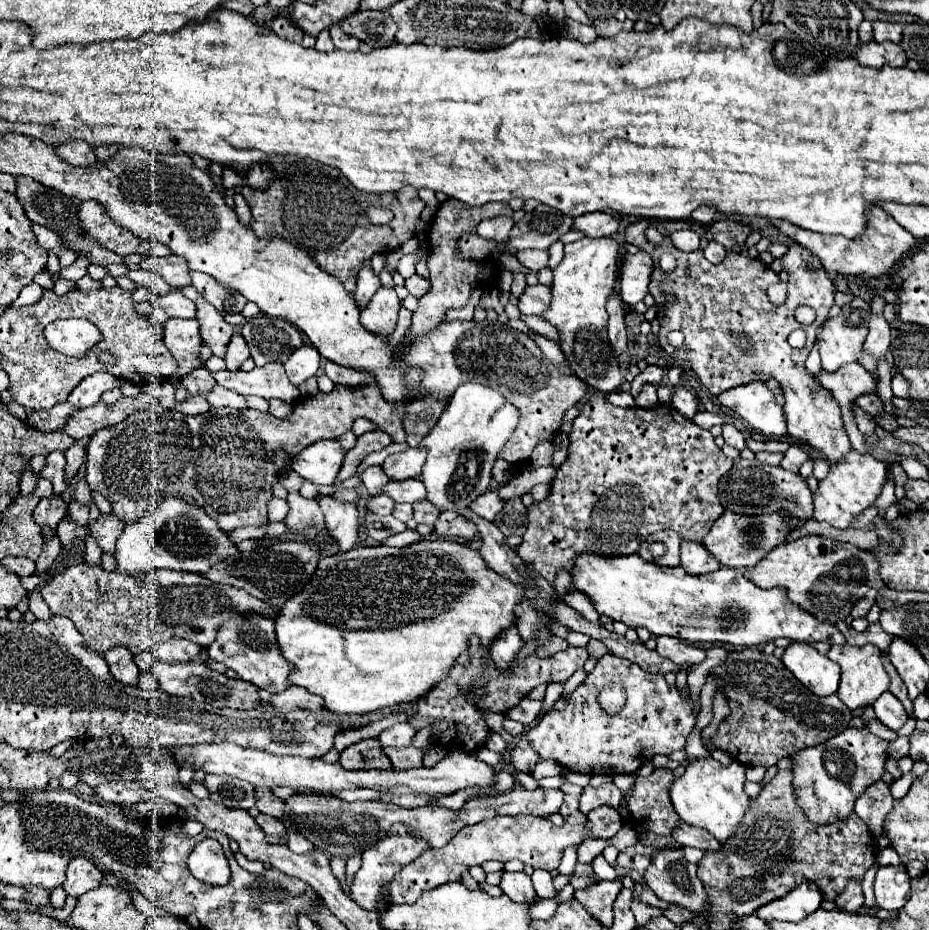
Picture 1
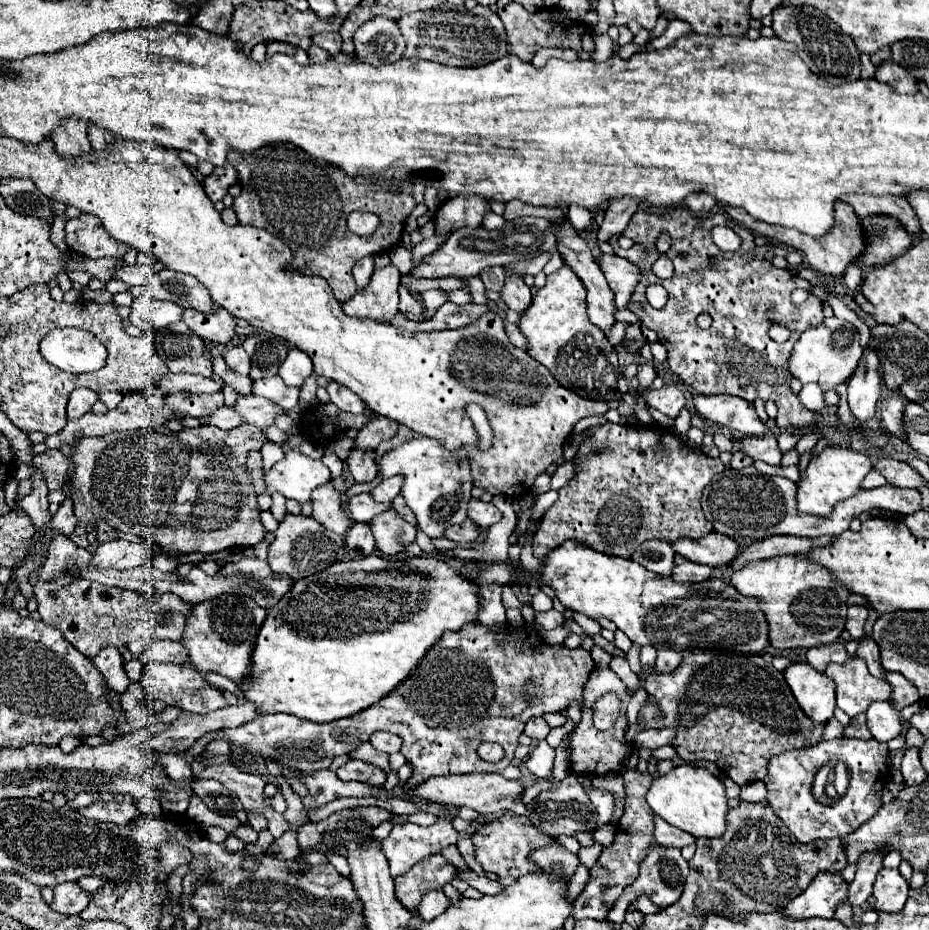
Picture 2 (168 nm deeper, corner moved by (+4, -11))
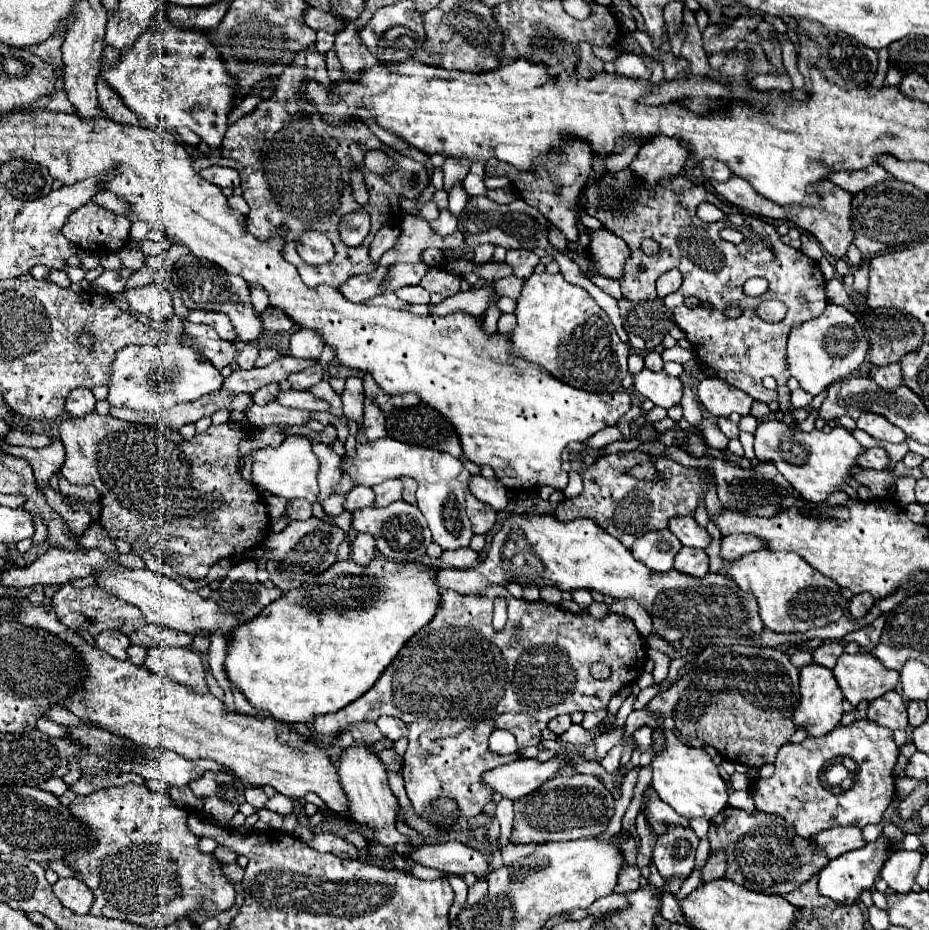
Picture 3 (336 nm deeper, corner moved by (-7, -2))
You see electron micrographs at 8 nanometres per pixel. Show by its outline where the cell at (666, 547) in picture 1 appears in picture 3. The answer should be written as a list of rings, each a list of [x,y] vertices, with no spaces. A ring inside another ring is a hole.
[[[668,529],[660,531],[648,531],[644,533],[632,547],[632,555],[642,561],[652,571],[664,573],[672,569],[674,555],[682,549],[676,535],[672,535]]]

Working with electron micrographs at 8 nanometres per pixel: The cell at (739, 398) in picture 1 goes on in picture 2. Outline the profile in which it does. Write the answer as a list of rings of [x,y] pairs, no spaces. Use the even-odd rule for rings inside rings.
[[[693,396],[695,410],[715,424],[727,426],[739,436],[765,436],[767,426],[759,420],[753,402],[741,400],[737,396]]]

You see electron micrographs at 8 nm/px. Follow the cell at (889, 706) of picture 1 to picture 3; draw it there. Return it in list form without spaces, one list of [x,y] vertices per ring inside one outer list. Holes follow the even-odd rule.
[[[888,691],[886,695],[872,699],[868,705],[868,719],[888,727],[892,731],[896,729],[906,729],[908,719],[906,719],[906,701],[898,691]]]

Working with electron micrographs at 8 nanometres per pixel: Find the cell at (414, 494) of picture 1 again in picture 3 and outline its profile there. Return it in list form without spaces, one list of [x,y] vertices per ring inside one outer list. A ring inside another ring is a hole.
[[[352,487],[350,493],[346,493],[346,501],[344,501],[344,511],[352,511],[352,509],[360,509],[360,507],[370,507],[374,505],[374,493],[370,487]]]

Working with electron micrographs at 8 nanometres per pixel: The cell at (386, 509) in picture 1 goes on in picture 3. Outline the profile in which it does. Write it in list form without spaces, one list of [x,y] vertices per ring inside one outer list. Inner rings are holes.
[[[360,533],[354,543],[352,543],[352,555],[350,559],[358,565],[368,565],[372,561],[372,557],[376,555],[376,547],[374,547],[374,541],[372,537],[368,537],[366,533]]]

